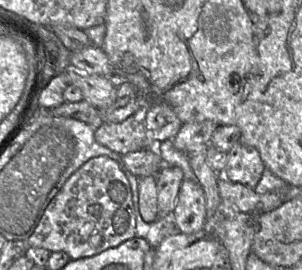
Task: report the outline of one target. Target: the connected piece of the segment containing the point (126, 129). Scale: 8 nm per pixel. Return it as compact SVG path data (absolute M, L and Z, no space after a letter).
M142 108L122 122L103 123L95 129L95 140L120 155L156 146L144 125L146 110Z

